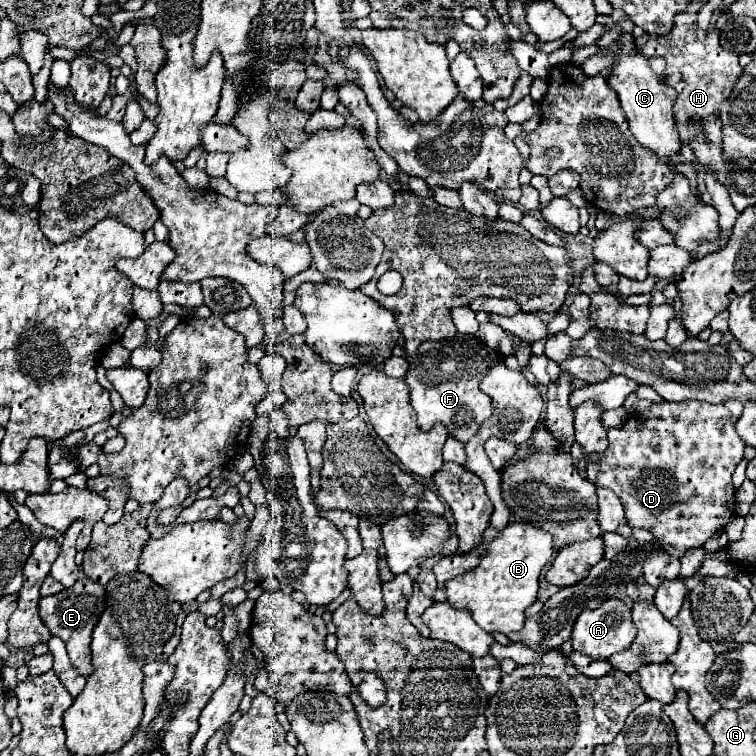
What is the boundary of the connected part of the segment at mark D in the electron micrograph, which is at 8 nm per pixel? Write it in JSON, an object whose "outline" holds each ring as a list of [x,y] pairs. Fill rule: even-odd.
{"outline":[[[699,400],[653,404],[645,412],[633,414],[621,428],[609,428],[609,448],[599,462],[587,460],[587,478],[595,486],[609,488],[619,496],[631,528],[649,528],[665,552],[681,558],[687,550],[701,548],[715,532],[723,530],[735,514],[735,486],[731,474],[741,462],[745,448],[735,432],[741,408],[741,402],[715,406]]]}

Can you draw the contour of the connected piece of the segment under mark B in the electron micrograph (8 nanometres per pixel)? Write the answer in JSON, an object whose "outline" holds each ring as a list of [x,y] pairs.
{"outline":[[[511,522],[489,542],[481,562],[471,572],[465,572],[447,582],[447,602],[455,608],[469,608],[475,622],[485,632],[521,630],[525,610],[535,604],[539,590],[539,574],[553,556],[553,536],[527,522]]]}

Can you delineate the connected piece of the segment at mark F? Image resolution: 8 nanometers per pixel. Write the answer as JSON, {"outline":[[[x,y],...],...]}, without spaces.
{"outline":[[[457,334],[449,340],[437,340],[437,344],[435,340],[423,342],[409,358],[411,366],[405,374],[419,428],[429,430],[433,424],[443,424],[449,436],[469,442],[479,426],[491,416],[491,400],[479,390],[479,382],[497,362],[497,354],[471,334]]]}

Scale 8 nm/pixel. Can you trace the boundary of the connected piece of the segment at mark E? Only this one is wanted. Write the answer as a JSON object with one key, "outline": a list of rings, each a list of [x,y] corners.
{"outline":[[[81,578],[71,588],[65,588],[59,594],[45,596],[39,600],[39,616],[43,624],[51,630],[53,636],[59,636],[67,644],[69,660],[83,676],[89,676],[93,672],[89,644],[91,644],[91,632],[103,612],[103,602],[105,602],[105,588],[89,578]]]}

